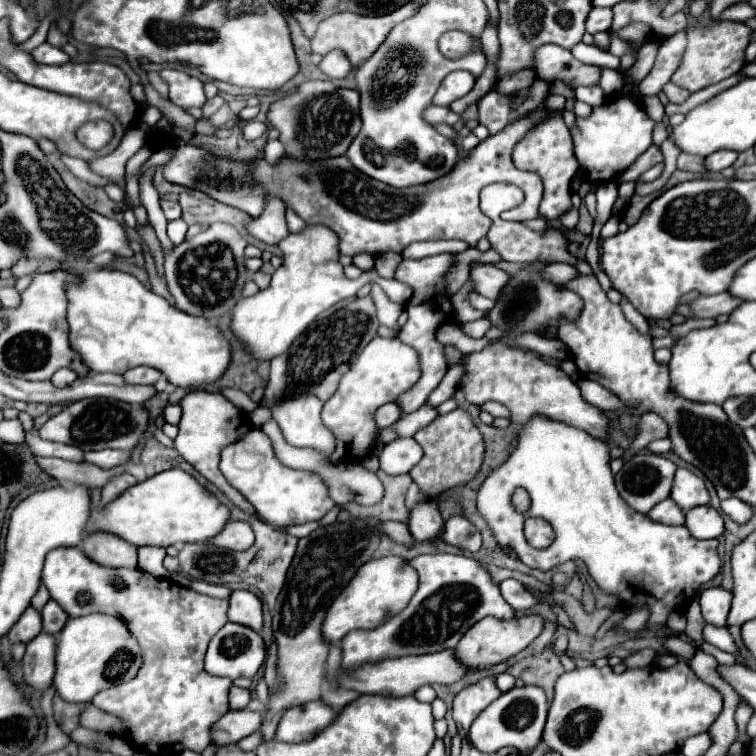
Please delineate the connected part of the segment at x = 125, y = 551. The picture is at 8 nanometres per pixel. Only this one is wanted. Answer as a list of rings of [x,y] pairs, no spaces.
[[[92,533],[86,535],[80,543],[82,551],[94,559],[100,565],[106,567],[130,567],[134,569],[138,565],[136,559],[136,547],[132,547],[128,541],[118,539],[118,535],[108,535],[108,533]]]

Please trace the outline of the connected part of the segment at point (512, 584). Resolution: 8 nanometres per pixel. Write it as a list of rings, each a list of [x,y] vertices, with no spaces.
[[[504,579],[500,585],[502,597],[514,607],[514,609],[528,609],[536,603],[536,599],[524,589],[524,585],[516,579]]]

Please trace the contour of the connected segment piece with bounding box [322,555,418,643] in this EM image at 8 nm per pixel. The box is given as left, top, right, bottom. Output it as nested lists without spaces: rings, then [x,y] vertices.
[[[390,555],[364,563],[364,567],[360,567],[354,579],[330,605],[322,625],[322,635],[332,643],[340,643],[340,639],[354,629],[378,627],[384,619],[388,619],[388,615],[400,613],[408,605],[410,597],[416,593],[416,587],[418,575],[414,567],[402,557]]]

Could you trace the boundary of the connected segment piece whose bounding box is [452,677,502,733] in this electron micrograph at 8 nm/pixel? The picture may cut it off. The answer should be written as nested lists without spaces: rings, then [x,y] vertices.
[[[484,677],[474,685],[468,685],[466,689],[462,689],[456,699],[454,699],[454,707],[452,707],[452,715],[454,721],[460,729],[464,729],[464,733],[468,733],[472,721],[492,703],[500,697],[500,689],[494,683],[494,677]]]

